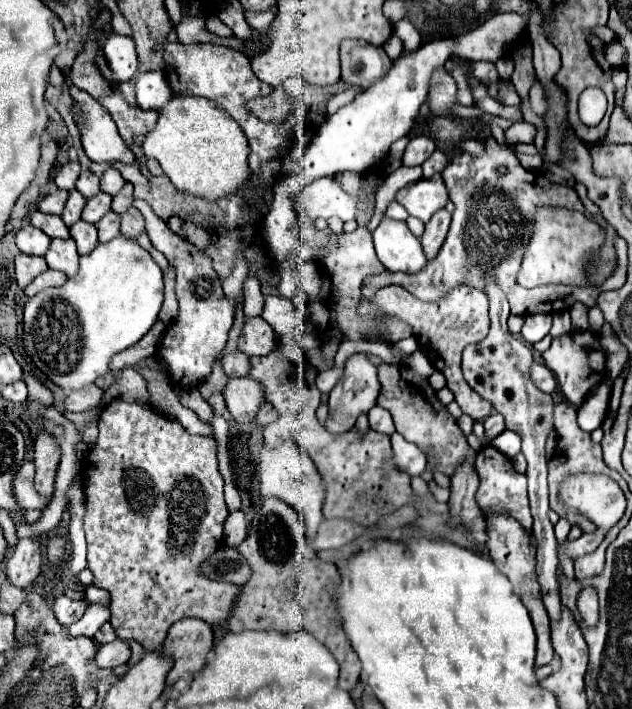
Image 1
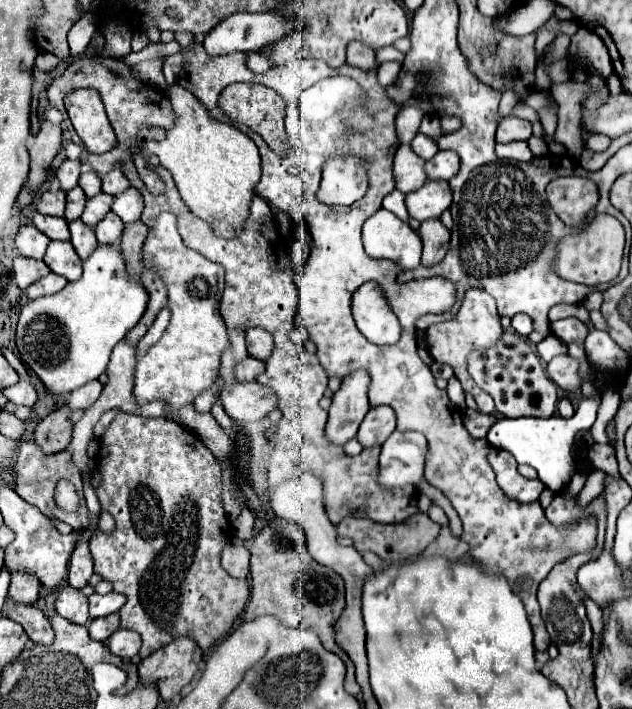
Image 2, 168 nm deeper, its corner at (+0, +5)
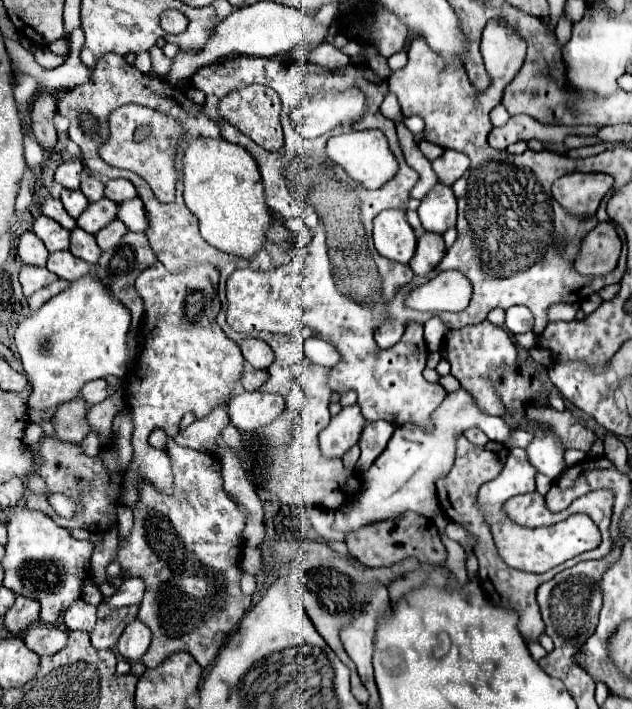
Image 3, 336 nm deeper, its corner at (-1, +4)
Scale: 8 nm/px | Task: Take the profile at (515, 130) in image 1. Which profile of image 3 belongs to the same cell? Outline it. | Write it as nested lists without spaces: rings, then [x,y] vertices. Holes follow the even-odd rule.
[[[512,116],[504,126],[492,128],[488,134],[488,144],[498,150],[506,150],[506,146],[518,142],[518,140],[532,140],[538,138],[542,142],[562,142],[568,134],[580,134],[590,136],[598,128],[590,126],[544,126],[536,122],[530,116]]]

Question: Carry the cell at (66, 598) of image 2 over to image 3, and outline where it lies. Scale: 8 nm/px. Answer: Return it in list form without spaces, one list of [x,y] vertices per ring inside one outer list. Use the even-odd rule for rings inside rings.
[[[76,600],[64,612],[64,624],[68,630],[86,630],[90,632],[96,622],[96,606],[86,604],[84,600]]]

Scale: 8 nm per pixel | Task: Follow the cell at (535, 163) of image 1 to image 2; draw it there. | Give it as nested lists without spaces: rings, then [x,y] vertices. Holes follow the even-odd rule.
[[[511,141],[505,145],[497,145],[497,155],[501,159],[515,159],[515,161],[529,161],[533,157],[527,141]]]

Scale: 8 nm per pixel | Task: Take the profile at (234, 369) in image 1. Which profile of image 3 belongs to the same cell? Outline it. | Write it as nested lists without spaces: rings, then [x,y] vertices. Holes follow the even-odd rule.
[[[246,368],[240,382],[244,390],[258,390],[268,378],[268,370],[256,370],[256,368]]]

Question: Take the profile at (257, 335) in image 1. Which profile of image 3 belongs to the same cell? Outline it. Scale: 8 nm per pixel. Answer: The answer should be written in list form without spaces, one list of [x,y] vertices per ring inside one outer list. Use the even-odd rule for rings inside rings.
[[[244,338],[240,350],[252,368],[268,368],[274,360],[272,348],[260,338]]]

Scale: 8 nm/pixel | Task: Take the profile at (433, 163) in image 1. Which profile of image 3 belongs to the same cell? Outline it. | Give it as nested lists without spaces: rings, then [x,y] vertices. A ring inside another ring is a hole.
[[[444,150],[444,154],[432,162],[438,182],[446,184],[446,186],[452,186],[458,178],[462,178],[462,174],[468,170],[468,166],[470,166],[468,158],[456,150]]]

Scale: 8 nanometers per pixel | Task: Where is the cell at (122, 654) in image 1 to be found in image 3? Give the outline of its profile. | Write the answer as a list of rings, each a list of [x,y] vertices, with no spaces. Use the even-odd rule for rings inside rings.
[[[130,622],[130,626],[126,626],[126,630],[122,632],[120,640],[118,640],[118,652],[128,660],[128,662],[136,662],[142,658],[142,654],[148,650],[150,644],[150,630],[146,624],[142,622]]]

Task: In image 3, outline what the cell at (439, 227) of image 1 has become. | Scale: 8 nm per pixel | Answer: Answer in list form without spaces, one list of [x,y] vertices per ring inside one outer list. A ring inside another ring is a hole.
[[[424,232],[418,238],[418,248],[416,248],[414,258],[410,260],[410,268],[414,270],[414,274],[426,276],[428,272],[432,272],[438,266],[444,254],[446,254],[446,244],[444,244],[442,234]]]

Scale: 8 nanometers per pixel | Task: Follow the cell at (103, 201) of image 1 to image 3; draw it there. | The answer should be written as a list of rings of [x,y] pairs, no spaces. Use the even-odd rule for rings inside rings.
[[[102,198],[94,204],[88,204],[88,208],[80,214],[80,218],[76,222],[82,230],[96,234],[98,230],[102,230],[108,222],[112,222],[116,218],[116,212],[118,212],[118,204],[108,198]]]

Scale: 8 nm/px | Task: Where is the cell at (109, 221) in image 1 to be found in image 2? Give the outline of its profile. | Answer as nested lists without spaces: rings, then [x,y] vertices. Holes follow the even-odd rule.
[[[109,213],[103,221],[97,223],[95,227],[95,235],[97,235],[97,241],[101,245],[115,245],[119,239],[121,239],[121,233],[123,233],[123,221],[115,215],[115,213]]]

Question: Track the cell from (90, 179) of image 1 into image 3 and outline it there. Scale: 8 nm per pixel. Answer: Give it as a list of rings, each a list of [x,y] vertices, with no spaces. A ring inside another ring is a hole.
[[[84,174],[84,176],[82,176],[82,186],[80,186],[80,190],[84,192],[84,196],[86,196],[90,202],[96,202],[96,200],[100,200],[100,198],[104,196],[104,186],[102,186],[102,182],[100,182],[96,176],[92,176],[92,174]]]

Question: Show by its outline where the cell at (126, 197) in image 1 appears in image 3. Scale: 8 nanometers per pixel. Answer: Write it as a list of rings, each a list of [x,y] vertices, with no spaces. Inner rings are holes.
[[[132,198],[132,200],[122,202],[120,208],[118,208],[118,218],[132,232],[144,232],[148,228],[146,210],[144,210],[144,204],[142,204],[140,198]]]

